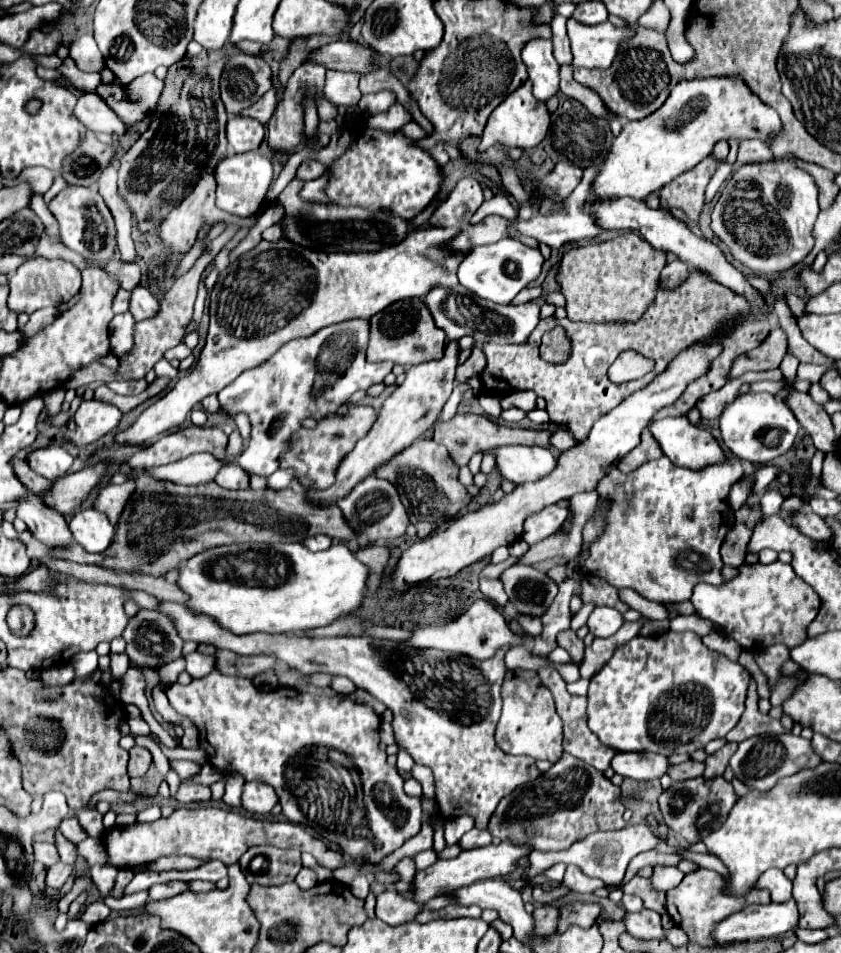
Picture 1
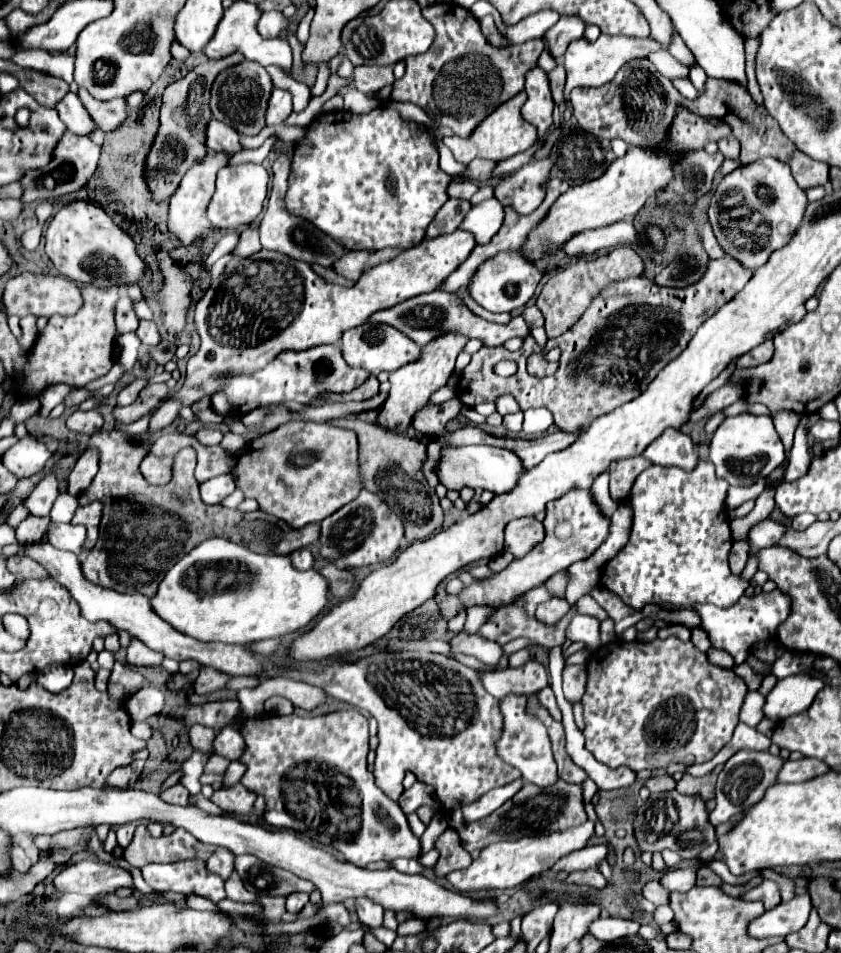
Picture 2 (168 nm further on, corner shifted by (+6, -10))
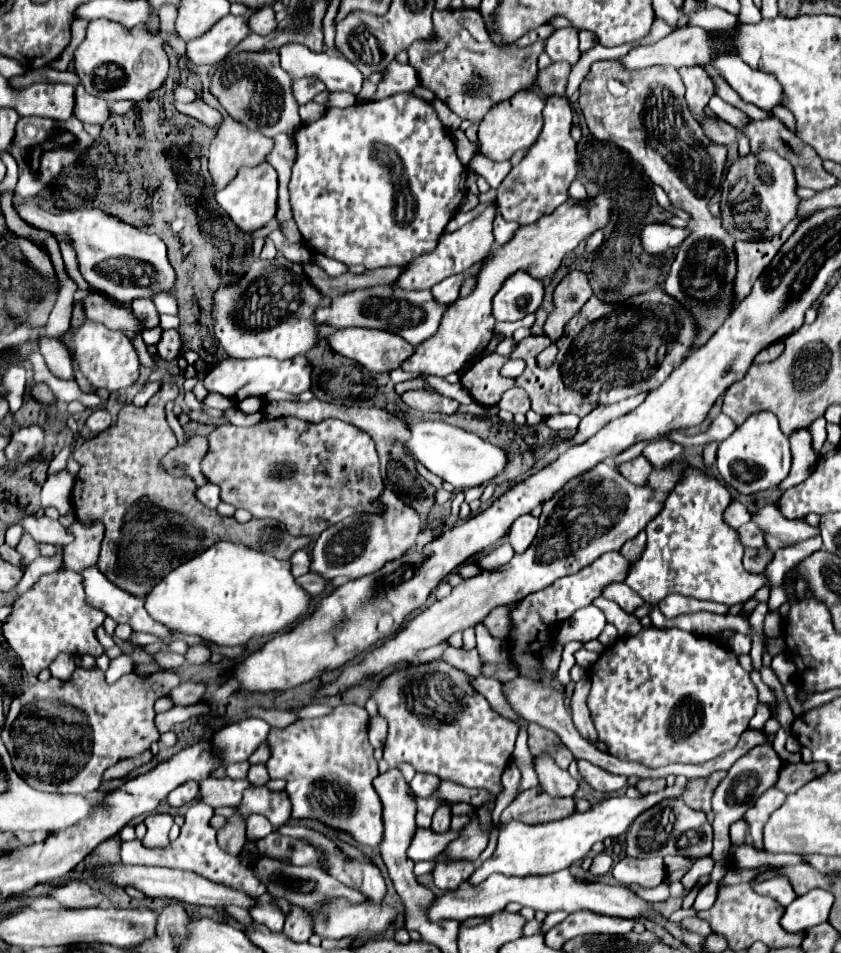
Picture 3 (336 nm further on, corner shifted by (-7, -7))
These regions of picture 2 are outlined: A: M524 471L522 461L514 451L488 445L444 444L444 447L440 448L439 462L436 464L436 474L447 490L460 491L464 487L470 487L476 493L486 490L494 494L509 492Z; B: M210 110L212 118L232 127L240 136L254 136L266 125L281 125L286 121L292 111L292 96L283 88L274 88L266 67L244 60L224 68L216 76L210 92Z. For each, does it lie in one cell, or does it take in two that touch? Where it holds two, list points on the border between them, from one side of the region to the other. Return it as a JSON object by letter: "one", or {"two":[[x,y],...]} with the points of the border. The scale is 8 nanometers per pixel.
{"A":"one","B":{"two":[[274,88],[267,103],[265,112],[266,124]]}}

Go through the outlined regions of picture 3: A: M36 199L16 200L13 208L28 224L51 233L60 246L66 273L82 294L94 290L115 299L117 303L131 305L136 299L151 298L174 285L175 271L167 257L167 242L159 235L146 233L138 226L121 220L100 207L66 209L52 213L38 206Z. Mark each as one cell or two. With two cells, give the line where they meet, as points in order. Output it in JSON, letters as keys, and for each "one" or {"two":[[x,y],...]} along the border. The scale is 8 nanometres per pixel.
{"A":{"two":[[57,238],[65,238],[69,242],[75,252],[78,271],[93,290]]}}

